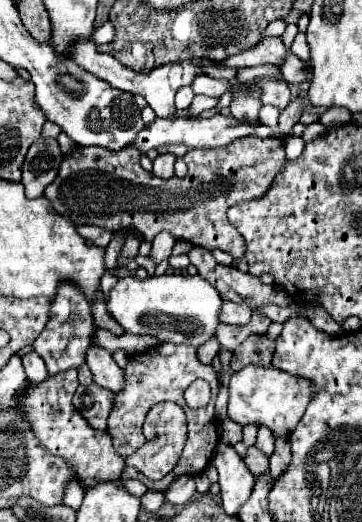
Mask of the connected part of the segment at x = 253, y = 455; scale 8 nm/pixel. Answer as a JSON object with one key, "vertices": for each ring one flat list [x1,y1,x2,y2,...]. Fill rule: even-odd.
{"vertices":[[256,446,248,448,248,456,244,458,246,466,250,468,252,474,264,474,268,472,268,456,264,456]]}

